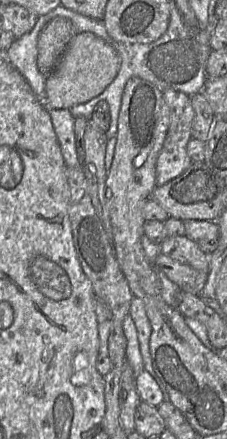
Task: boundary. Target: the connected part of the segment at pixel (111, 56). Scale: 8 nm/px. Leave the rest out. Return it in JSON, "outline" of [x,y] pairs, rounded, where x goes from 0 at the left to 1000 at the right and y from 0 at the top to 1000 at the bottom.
{"outline":[[[405,73],[344,75],[304,98],[242,159],[203,173],[211,246],[313,248],[432,221],[498,187],[533,150],[533,132],[498,100]]]}

